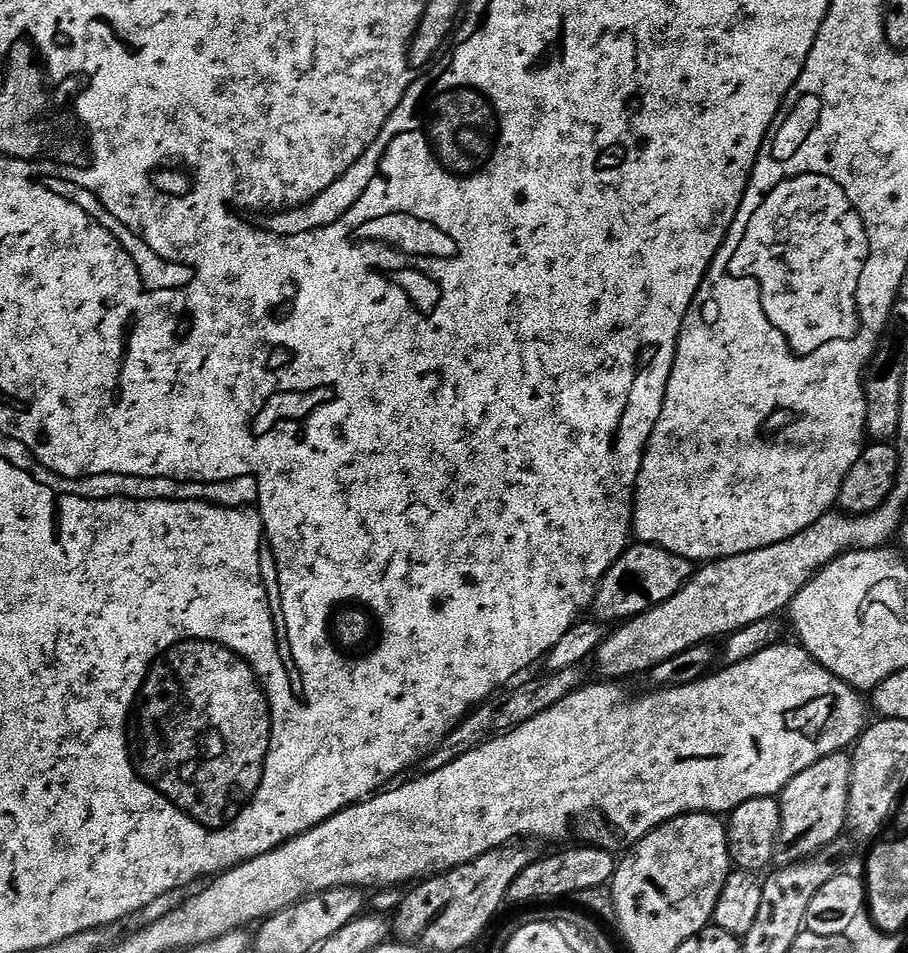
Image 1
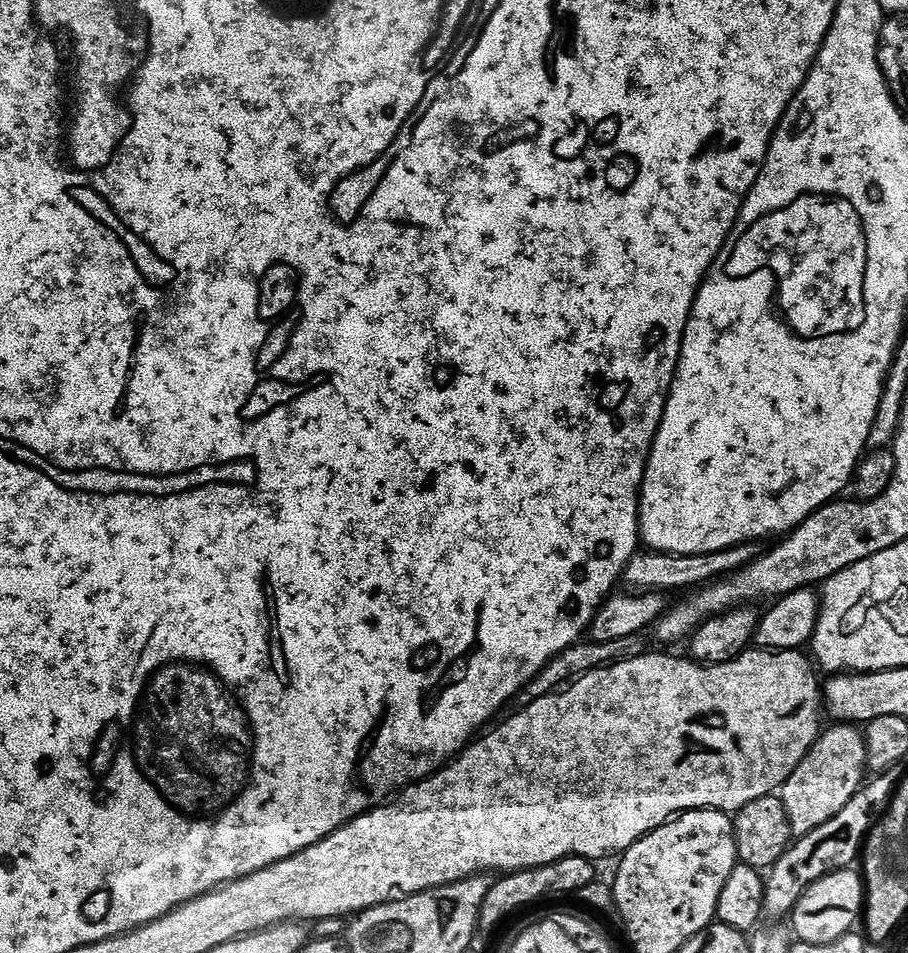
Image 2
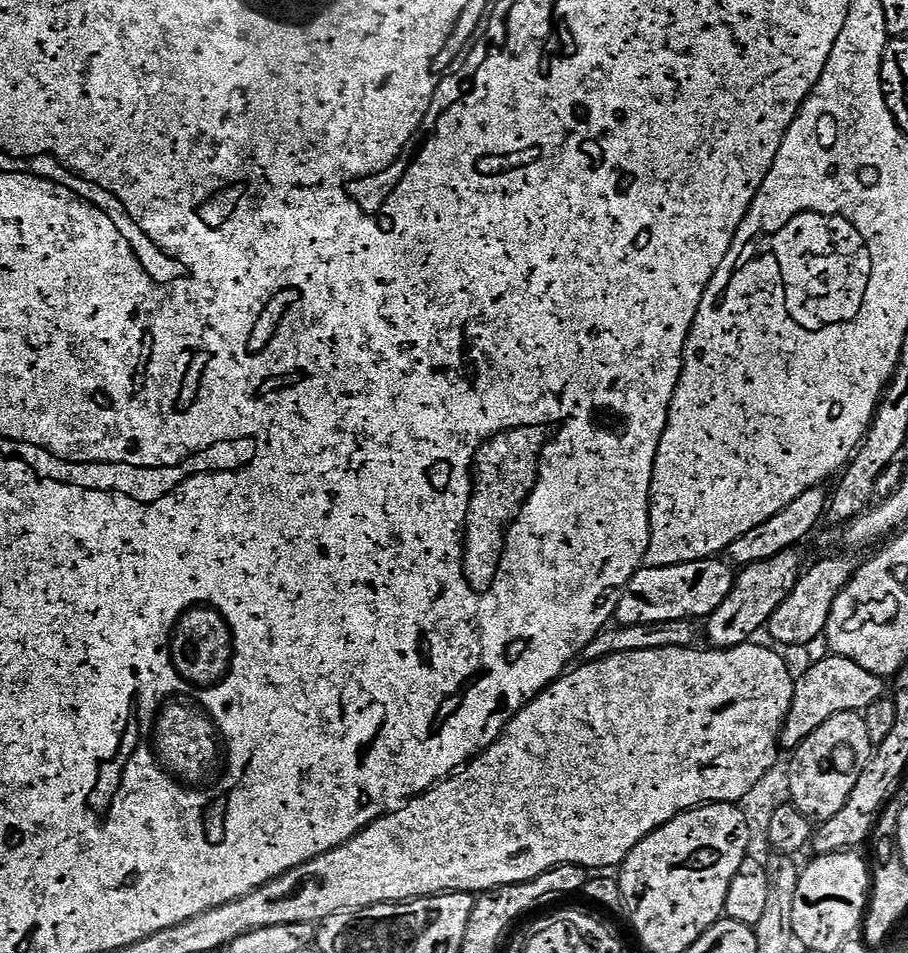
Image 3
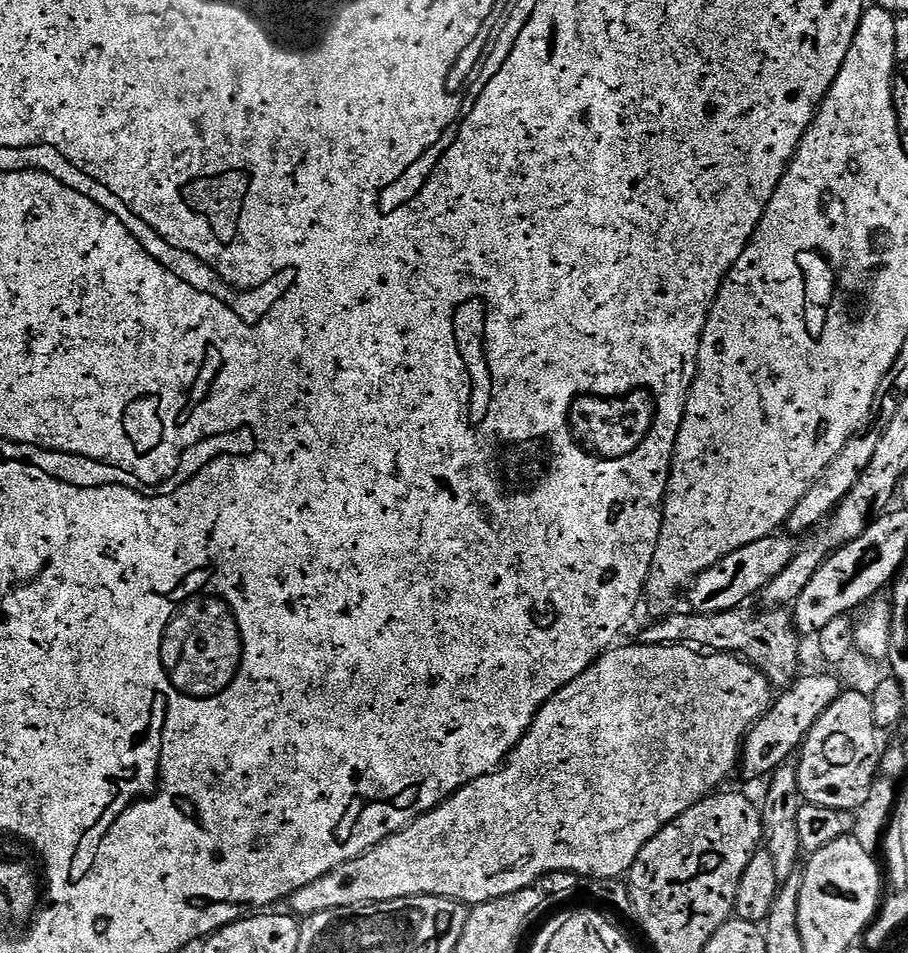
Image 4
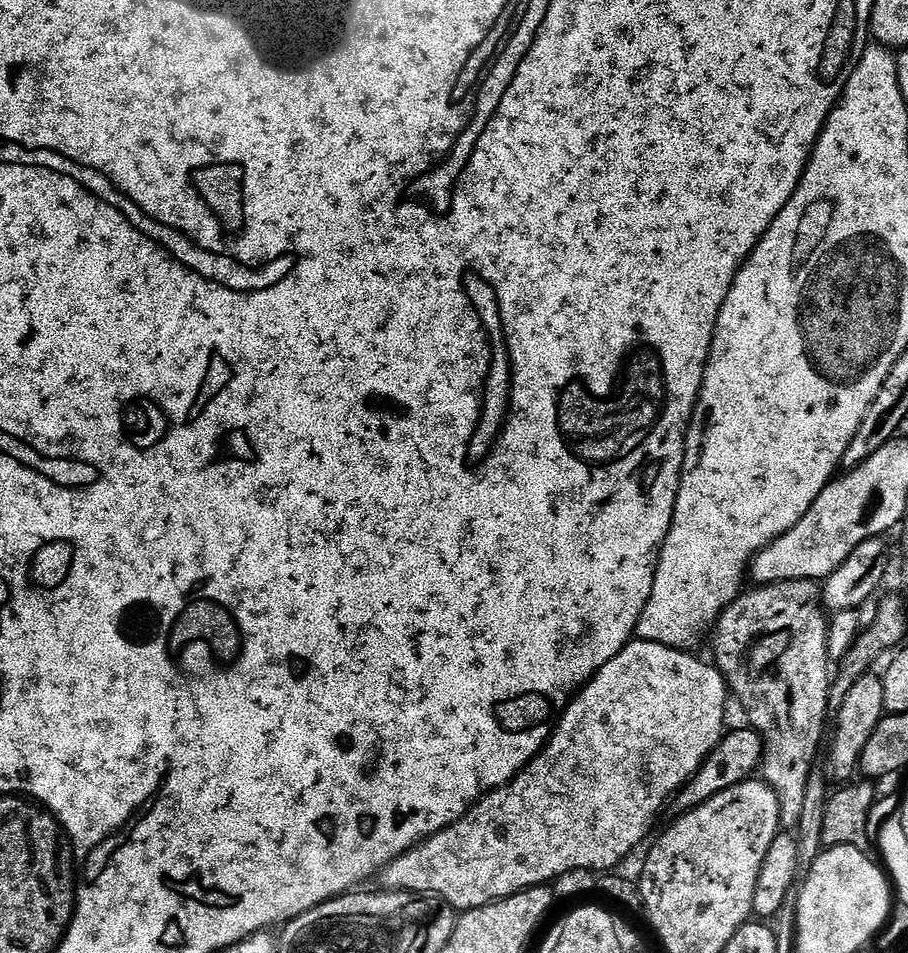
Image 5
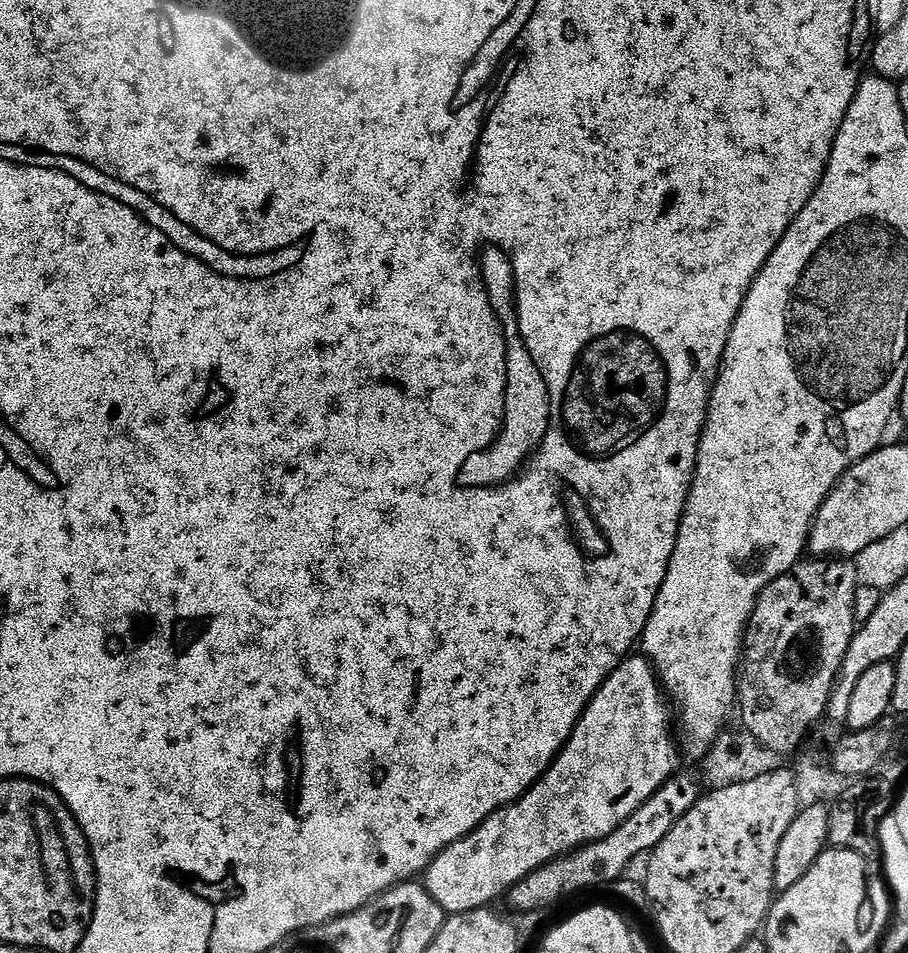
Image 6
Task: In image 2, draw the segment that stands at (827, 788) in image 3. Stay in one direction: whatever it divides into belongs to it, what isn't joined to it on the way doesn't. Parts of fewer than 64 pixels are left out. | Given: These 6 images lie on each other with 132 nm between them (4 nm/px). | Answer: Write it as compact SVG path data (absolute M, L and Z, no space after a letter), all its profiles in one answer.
M840 722L832 727L836 728L829 732L828 729L821 731L820 739L779 789L778 795L784 802L793 837L808 835L834 818L854 798L865 779L866 753L861 729L848 722Z

